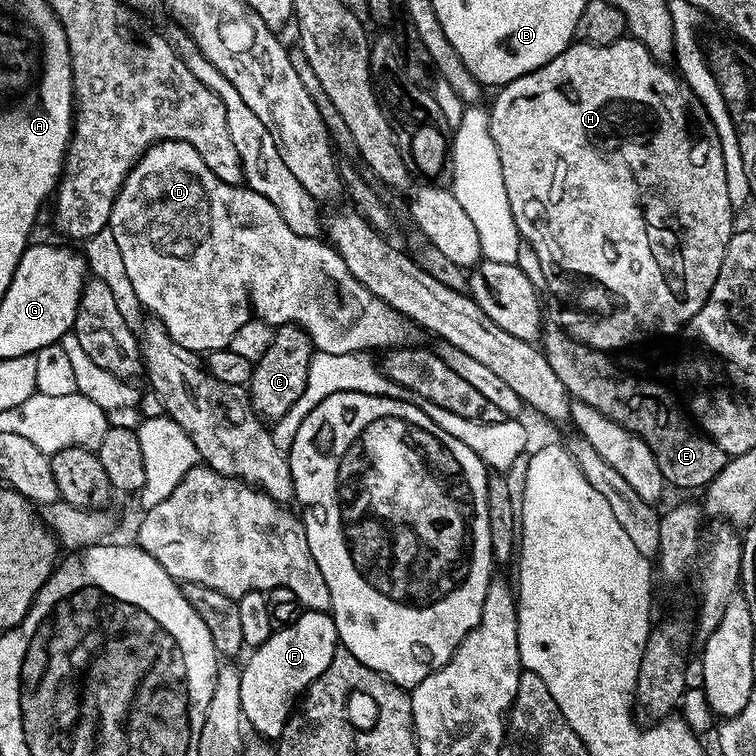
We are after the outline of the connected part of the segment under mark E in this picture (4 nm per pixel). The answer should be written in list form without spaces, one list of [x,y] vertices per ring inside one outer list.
[[[555,327],[543,333],[542,347],[554,374],[562,378],[562,386],[566,386],[569,397],[586,406],[594,406],[594,410],[606,414],[606,418],[644,439],[671,487],[673,484],[676,488],[707,488],[730,458],[703,431],[695,427],[680,428],[680,412],[671,394],[664,389],[665,385],[621,370],[611,360],[611,355],[586,346],[568,335],[563,327]]]

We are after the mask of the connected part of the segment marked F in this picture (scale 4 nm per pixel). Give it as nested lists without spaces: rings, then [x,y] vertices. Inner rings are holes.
[[[301,610],[294,622],[273,627],[270,638],[262,650],[258,650],[244,665],[242,678],[242,694],[244,708],[251,719],[256,720],[261,727],[267,730],[279,730],[286,714],[296,703],[300,691],[310,683],[330,662],[334,662],[334,654],[342,646],[340,627],[336,624],[336,617],[330,612],[314,612]]]

